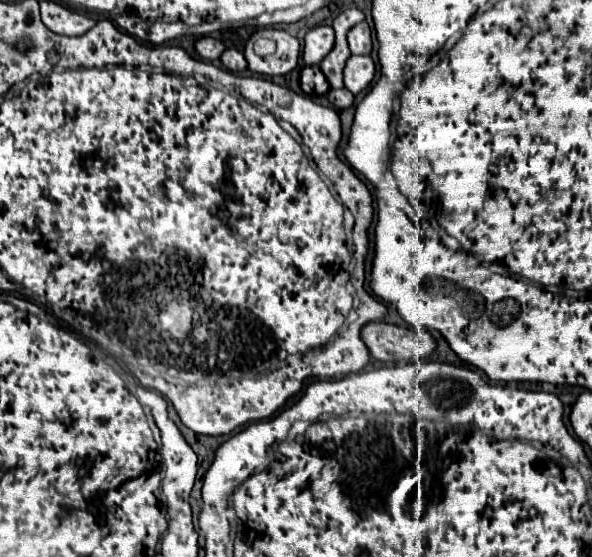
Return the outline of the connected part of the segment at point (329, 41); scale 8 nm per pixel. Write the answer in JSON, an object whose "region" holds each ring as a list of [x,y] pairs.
{"region":[[[316,26],[308,30],[304,36],[304,50],[302,50],[302,60],[306,64],[318,64],[326,52],[334,46],[334,30],[332,26]]]}

